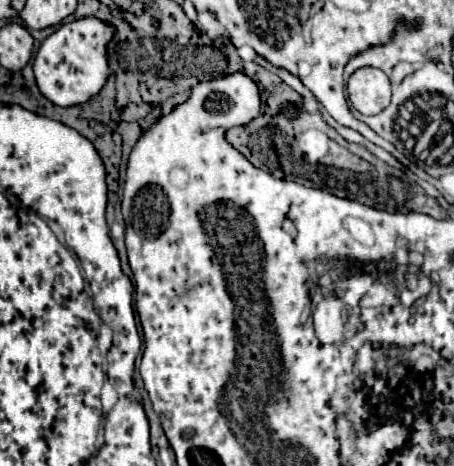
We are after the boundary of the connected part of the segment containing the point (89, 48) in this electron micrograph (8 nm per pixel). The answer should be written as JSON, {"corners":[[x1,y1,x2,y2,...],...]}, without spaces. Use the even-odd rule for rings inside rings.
{"corners":[[81,18,63,24,41,44,35,60,33,72,41,94,55,106,77,106,95,96,109,74,105,46,113,36,113,26,97,18]]}

